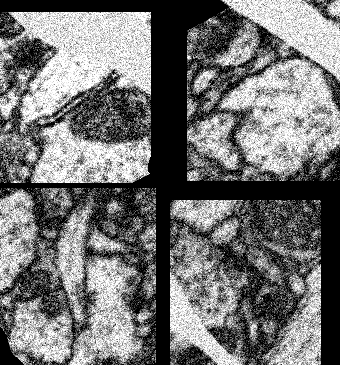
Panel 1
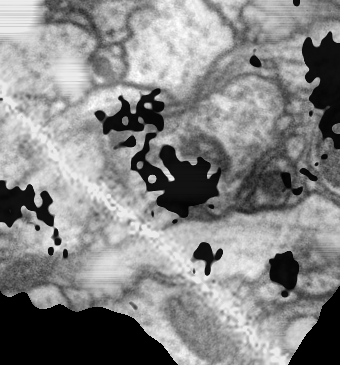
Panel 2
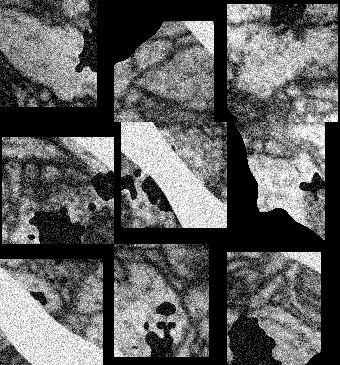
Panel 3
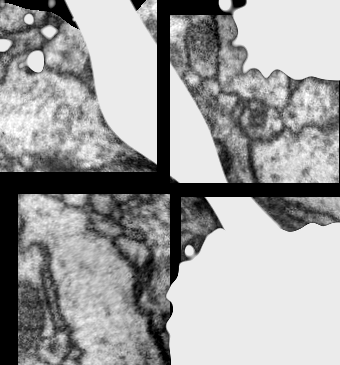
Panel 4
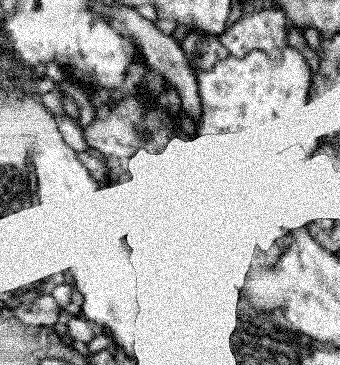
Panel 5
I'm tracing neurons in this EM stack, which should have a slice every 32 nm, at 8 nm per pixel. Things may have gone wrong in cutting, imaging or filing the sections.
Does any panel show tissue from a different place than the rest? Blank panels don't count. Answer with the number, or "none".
none

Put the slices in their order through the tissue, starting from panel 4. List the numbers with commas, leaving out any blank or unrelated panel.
4, 2, 5, 3, 1

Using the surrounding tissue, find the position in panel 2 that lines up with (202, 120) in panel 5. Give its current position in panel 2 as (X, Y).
(167, 95)

